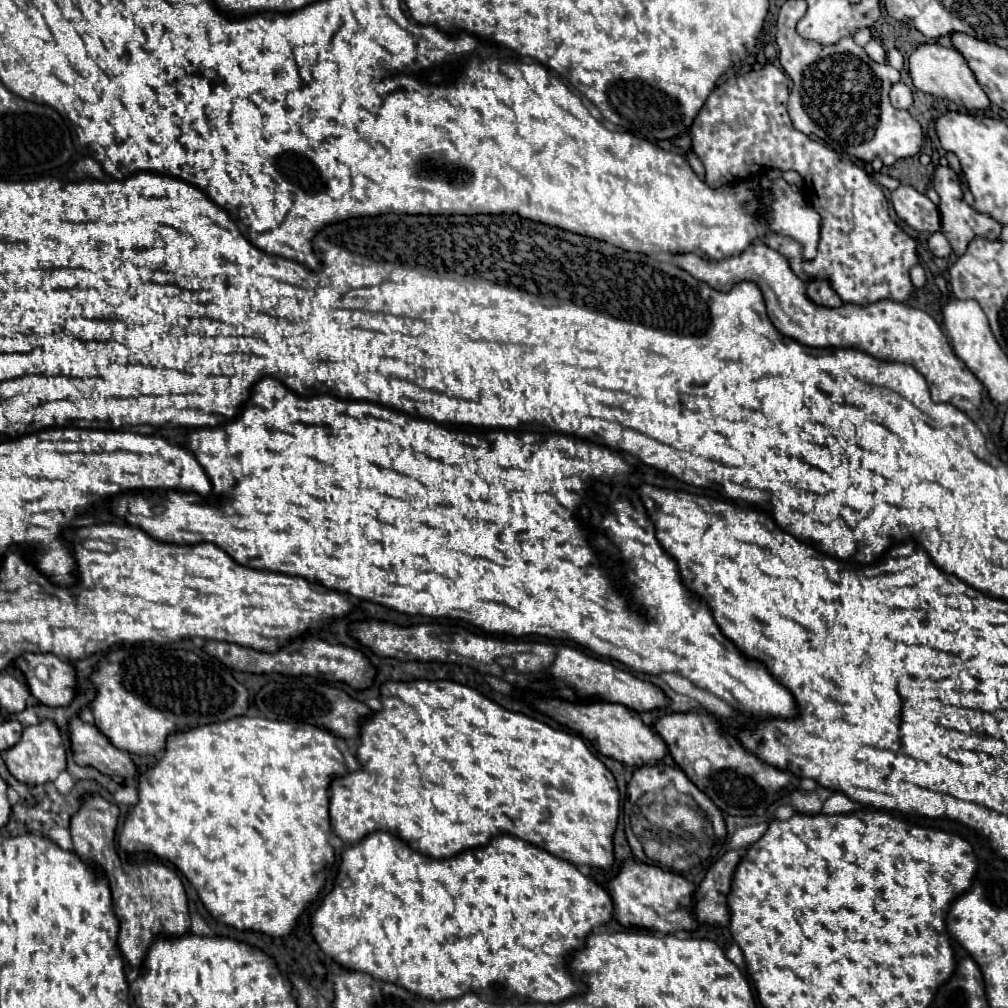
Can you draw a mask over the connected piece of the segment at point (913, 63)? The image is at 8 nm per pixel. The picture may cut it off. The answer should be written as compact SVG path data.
M938 42L920 44L908 58L908 70L910 70L910 78L912 78L914 86L922 92L954 100L954 102L962 104L966 110L986 110L990 106L988 96L974 80L974 74L968 68L966 60L954 48L946 48Z

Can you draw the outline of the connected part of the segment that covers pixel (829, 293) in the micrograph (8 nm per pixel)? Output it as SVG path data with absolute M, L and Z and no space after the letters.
M810 280L808 282L808 296L810 296L810 300L814 300L820 306L828 306L828 308L842 306L840 296L832 290L828 280Z

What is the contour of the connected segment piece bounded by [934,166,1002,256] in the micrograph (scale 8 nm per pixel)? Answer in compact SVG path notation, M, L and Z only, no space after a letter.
M940 166L934 174L934 190L940 194L940 216L942 216L942 232L944 236L948 238L952 250L956 256L962 256L962 252L966 252L966 246L968 242L974 238L974 236L982 236L982 238L988 238L988 240L996 240L1000 238L1000 224L990 216L990 214L982 214L978 210L974 210L972 206L968 206L962 198L962 190L960 190L960 184L958 184L958 176L956 172L950 168L950 166Z

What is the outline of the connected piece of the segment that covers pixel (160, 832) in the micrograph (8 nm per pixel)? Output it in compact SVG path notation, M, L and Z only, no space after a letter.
M236 716L224 722L214 722L214 724L204 724L204 726L194 726L188 730L172 732L166 738L166 746L158 762L138 776L138 802L134 804L134 808L128 812L124 820L122 832L118 836L118 846L126 854L148 852L176 866L188 878L188 882L196 888L206 910L220 922L234 926L238 930L254 930L254 932L264 932L268 936L286 936L296 924L296 918L302 914L302 910L318 896L320 888L324 886L324 876L318 872L322 872L326 864L334 860L334 848L328 842L330 832L332 832L330 818L328 818L328 784L334 776L344 776L346 772L354 772L358 768L360 764L356 756L350 750L346 752L342 742L338 742L336 736L312 724L292 724L292 722L278 722L278 720L268 720L268 718Z

